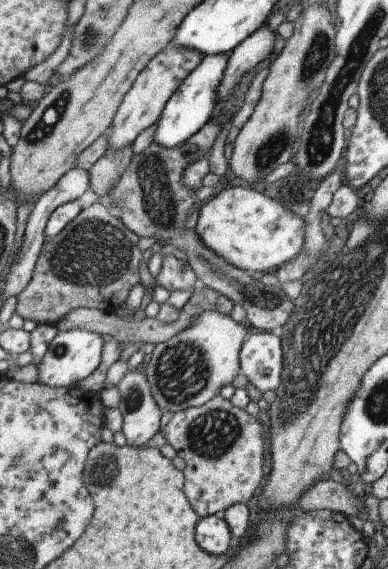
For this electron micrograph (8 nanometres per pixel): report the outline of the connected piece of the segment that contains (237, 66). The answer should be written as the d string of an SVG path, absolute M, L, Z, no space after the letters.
M265 22L227 54L227 65L217 88L217 101L221 101L247 71L253 70L258 65L267 64L271 60L275 35L276 31L271 30Z

